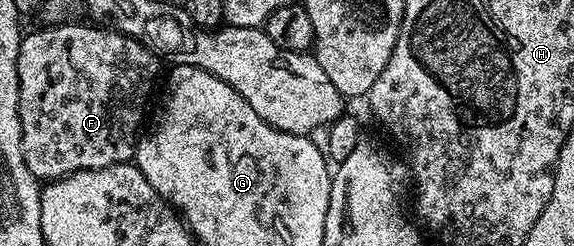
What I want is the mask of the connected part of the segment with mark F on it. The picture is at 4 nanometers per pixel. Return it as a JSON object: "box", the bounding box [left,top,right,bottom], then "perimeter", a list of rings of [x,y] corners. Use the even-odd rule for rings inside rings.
{"box":[17,23,158,182],"perimeter":[[[69,23],[44,26],[38,32],[26,31],[19,46],[17,77],[23,162],[41,182],[60,180],[73,172],[130,163],[137,154],[141,119],[157,80],[158,57],[135,38],[114,32],[108,26]]]}

